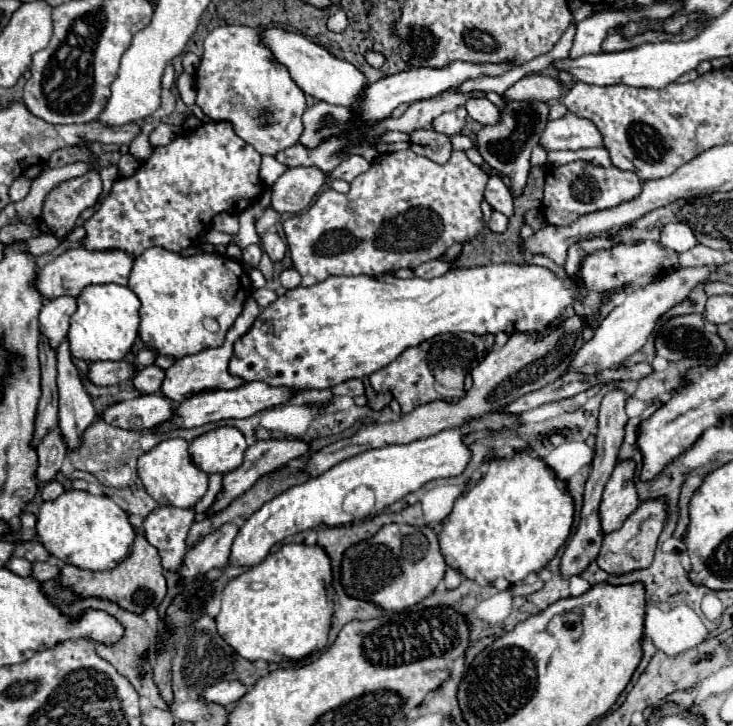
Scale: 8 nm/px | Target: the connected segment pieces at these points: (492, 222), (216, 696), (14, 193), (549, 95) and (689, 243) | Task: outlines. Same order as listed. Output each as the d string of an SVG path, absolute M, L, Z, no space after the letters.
M493 213L487 225L489 225L491 231L495 231L495 233L503 233L503 231L507 229L507 223L509 223L509 219L507 219L503 213Z
M221 681L221 683L211 685L209 689L205 689L203 699L209 701L209 703L221 703L225 707L231 707L245 693L247 693L247 687L241 681Z
M21 175L17 181L13 181L11 191L9 191L11 201L21 201L21 199L29 193L29 187L31 187L31 181L29 181L29 179L25 179L23 175Z
M529 75L513 83L505 93L505 97L513 97L513 101L561 101L569 85L563 85L559 79L549 75Z
M667 223L661 231L661 243L667 249L683 253L687 249L693 249L697 245L697 239L685 223Z

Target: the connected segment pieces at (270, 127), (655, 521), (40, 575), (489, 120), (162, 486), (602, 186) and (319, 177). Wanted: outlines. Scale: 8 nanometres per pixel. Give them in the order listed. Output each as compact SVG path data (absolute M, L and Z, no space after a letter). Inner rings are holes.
M225 25L213 29L205 39L205 53L195 73L195 89L197 89L197 105L201 111L213 121L227 121L233 125L235 133L253 145L261 155L277 155L293 147L303 129L301 115L305 111L305 93L293 83L285 65L275 61L271 51L261 45L257 29L251 27L235 27Z
M641 501L641 505L625 519L621 529L611 531L603 537L603 547L597 557L599 567L615 575L649 567L653 561L657 539L667 523L667 511L669 511L669 505L665 505L665 501Z
M33 563L33 577L37 581L49 581L59 577L61 567L59 565L51 565L51 563Z
M469 99L467 113L469 117L473 117L483 125L497 125L497 117L501 117L501 111L497 109L497 105L493 105L489 99Z
M165 439L155 445L149 453L143 453L137 463L137 475L143 481L145 491L159 503L159 505L173 505L173 507L193 507L207 491L207 473L201 473L193 465L189 455L189 443L185 439Z
M587 161L567 163L547 171L541 213L545 215L545 221L549 225L571 225L581 215L611 209L625 201L631 201L633 197L637 197L637 193L641 193L641 185L641 179L631 171L621 171L617 167L597 167Z
M317 167L287 169L271 189L269 207L277 213L301 213L311 205L323 183L325 173Z

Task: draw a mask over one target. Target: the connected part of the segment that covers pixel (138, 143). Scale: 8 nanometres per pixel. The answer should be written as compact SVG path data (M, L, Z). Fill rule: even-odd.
M143 123L141 133L129 144L129 153L138 161L147 161L151 157L151 153L153 153L153 147L149 143L149 135L151 135L154 128L153 123Z

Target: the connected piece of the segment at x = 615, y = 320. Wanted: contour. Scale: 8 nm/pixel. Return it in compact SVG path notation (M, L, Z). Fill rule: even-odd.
M679 267L673 273L669 273L669 277L663 277L661 281L653 281L649 285L645 285L645 289L635 289L629 291L625 301L621 305L617 305L597 327L593 339L589 343L585 343L577 355L571 361L571 369L573 371L581 371L581 373L597 373L599 369L605 367L613 367L623 363L629 355L633 355L635 351L639 351L649 335L653 333L657 321L675 305L683 303L689 293L699 285L699 283L707 283L709 275L717 271L717 267Z

